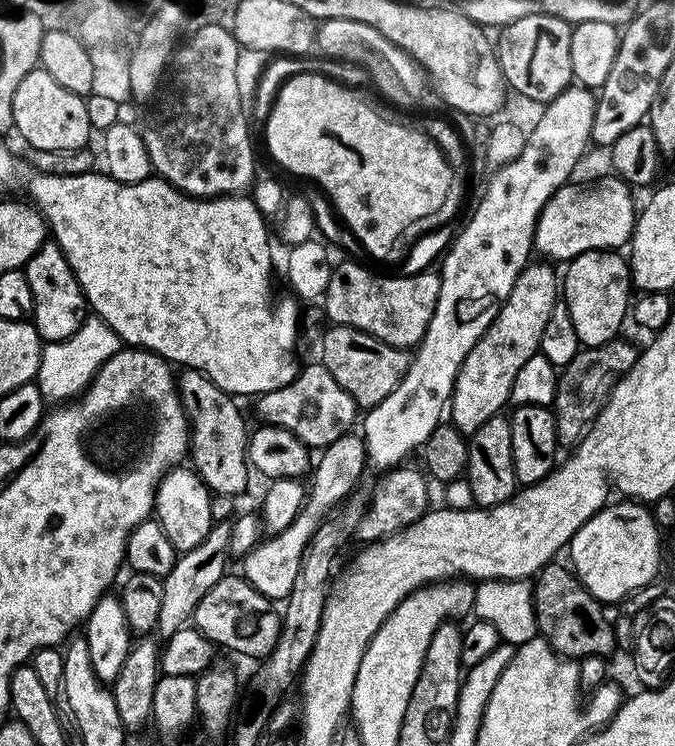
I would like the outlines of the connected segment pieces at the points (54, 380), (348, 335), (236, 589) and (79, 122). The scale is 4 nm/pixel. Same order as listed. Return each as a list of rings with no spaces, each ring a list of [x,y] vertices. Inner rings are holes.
[[[95,314],[85,315],[82,326],[70,334],[65,340],[54,340],[47,345],[46,350],[40,353],[40,369],[36,372],[34,383],[42,390],[45,401],[68,402],[80,395],[105,362],[115,352],[120,351],[122,341],[106,322]],[[56,400],[56,401],[52,401]]]
[[[332,324],[325,330],[318,356],[319,363],[330,370],[330,374],[334,374],[334,382],[338,382],[338,386],[350,394],[360,410],[378,406],[378,402],[382,402],[382,398],[386,398],[386,394],[390,394],[394,386],[402,382],[409,359],[405,349],[395,348],[362,330],[341,324]]]
[[[225,574],[208,593],[202,597],[202,602],[194,610],[190,621],[191,627],[196,628],[208,639],[213,646],[220,644],[237,652],[240,656],[269,656],[280,637],[281,613],[274,609],[273,601],[264,597],[261,592],[254,590],[243,575]]]
[[[37,66],[18,82],[18,90],[14,90],[12,122],[29,149],[78,150],[89,143],[88,135],[93,135],[90,118],[86,118],[85,97],[70,94],[68,84],[56,80],[59,79],[53,73]]]

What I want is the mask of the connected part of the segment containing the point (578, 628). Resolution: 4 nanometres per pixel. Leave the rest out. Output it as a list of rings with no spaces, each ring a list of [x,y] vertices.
[[[549,562],[536,573],[534,583],[532,584],[533,610],[536,615],[536,630],[539,635],[543,636],[544,641],[556,651],[559,656],[565,658],[583,658],[585,656],[603,656],[610,657],[607,661],[608,676],[611,683],[621,689],[628,696],[637,696],[640,692],[645,691],[645,686],[638,678],[638,670],[634,666],[634,658],[632,652],[622,652],[617,650],[616,635],[612,629],[612,620],[607,616],[605,605],[590,594],[590,590],[586,590],[586,586],[582,586],[582,582],[572,571],[571,567],[560,565],[560,562]]]

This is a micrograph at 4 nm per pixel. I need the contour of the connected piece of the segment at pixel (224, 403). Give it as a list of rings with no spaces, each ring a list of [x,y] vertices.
[[[193,368],[179,369],[176,388],[180,392],[180,403],[184,405],[190,425],[191,467],[217,497],[238,495],[247,486],[248,476],[250,477],[250,424],[244,421],[244,416],[236,405],[239,403],[221,390],[209,376],[204,376]]]

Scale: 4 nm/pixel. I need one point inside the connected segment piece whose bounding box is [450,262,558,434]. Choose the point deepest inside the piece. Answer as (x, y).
(484, 382)

